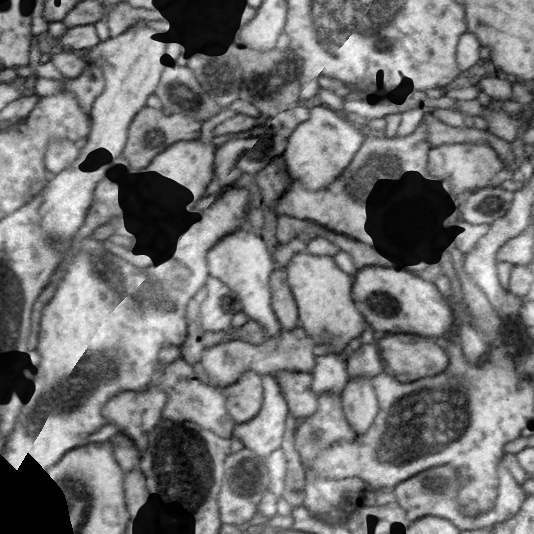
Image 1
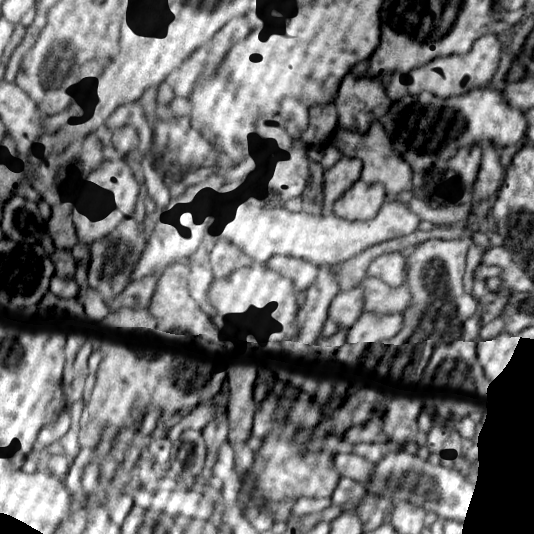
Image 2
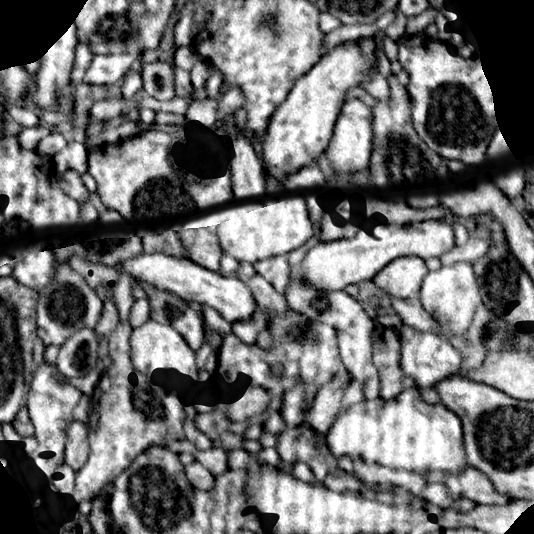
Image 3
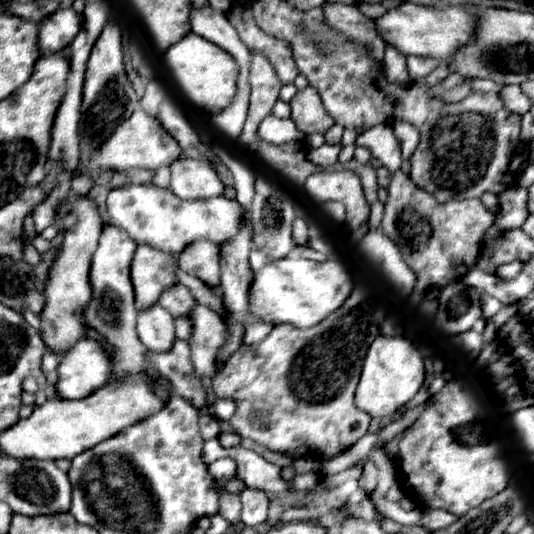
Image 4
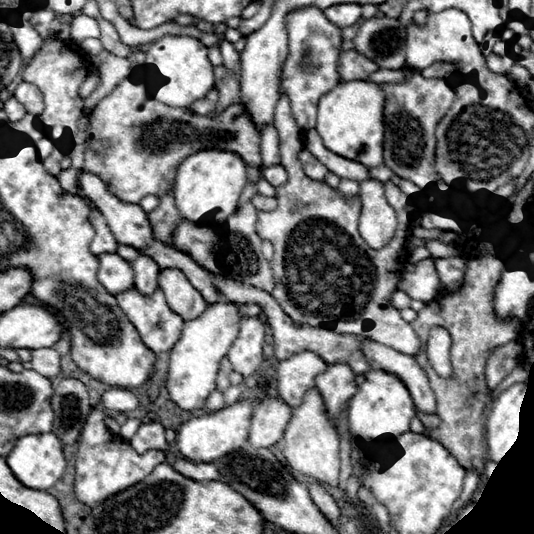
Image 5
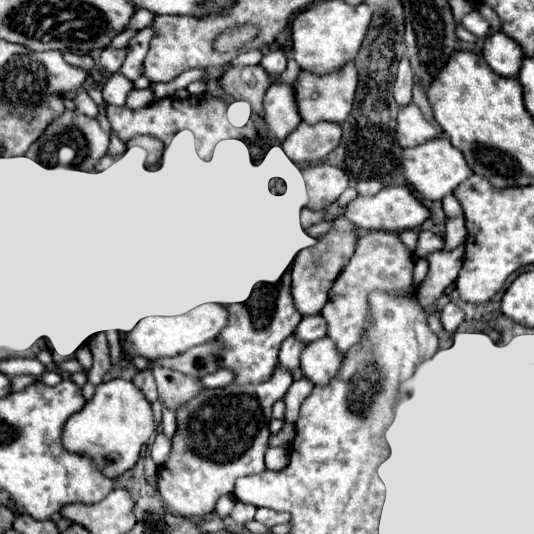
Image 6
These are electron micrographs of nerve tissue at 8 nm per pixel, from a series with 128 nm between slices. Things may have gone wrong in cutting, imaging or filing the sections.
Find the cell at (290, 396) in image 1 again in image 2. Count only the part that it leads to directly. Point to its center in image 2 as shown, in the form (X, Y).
(390, 268)

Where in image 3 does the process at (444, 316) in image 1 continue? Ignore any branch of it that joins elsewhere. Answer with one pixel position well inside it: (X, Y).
(297, 131)

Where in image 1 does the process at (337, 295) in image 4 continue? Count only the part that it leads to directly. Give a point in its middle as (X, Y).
(323, 292)

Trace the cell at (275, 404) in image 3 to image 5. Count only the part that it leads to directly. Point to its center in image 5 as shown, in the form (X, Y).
(326, 274)

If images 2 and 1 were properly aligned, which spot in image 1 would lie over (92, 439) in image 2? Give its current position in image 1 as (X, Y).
(467, 108)

